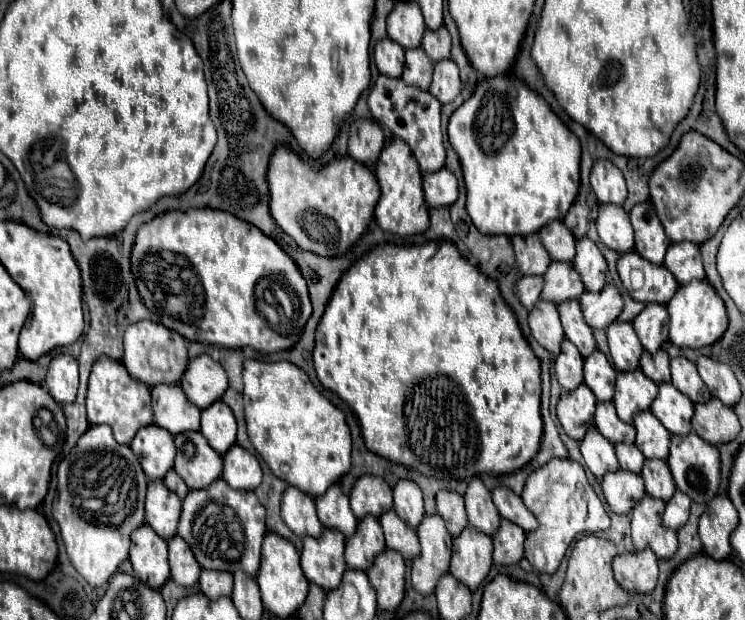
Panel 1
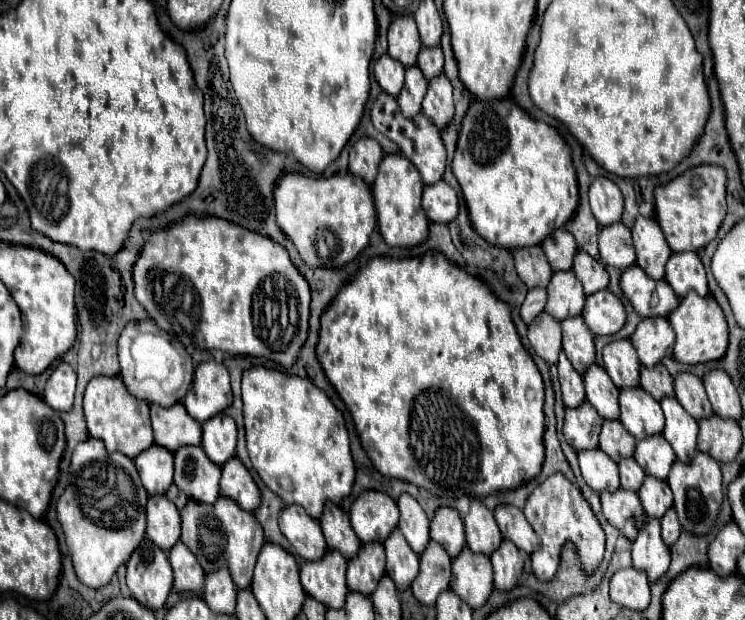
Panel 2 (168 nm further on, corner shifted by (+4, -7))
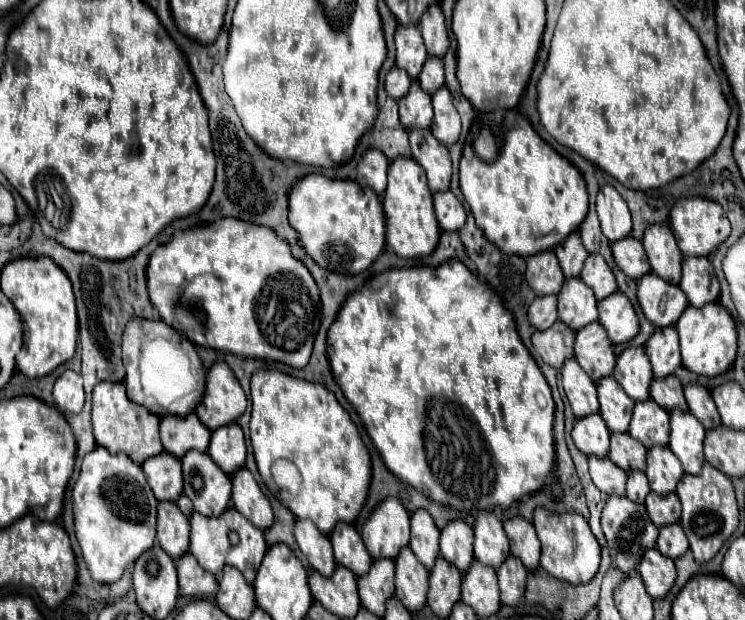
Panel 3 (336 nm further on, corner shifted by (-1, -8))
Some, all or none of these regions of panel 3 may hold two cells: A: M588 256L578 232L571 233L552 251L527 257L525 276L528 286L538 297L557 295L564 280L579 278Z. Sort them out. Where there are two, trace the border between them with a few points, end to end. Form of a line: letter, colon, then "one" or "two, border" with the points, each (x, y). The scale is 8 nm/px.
A: two, border (553, 249), (563, 275), (566, 278)

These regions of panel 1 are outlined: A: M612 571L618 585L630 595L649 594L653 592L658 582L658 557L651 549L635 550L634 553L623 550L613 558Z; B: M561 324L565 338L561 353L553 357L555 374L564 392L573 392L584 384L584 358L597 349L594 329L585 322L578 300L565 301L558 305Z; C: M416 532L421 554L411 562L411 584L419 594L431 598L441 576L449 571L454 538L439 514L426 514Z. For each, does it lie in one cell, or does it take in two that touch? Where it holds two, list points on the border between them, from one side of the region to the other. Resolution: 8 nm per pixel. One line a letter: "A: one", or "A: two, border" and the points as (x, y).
A: one
B: two, border (565, 338), (574, 345), (583, 358)
C: one

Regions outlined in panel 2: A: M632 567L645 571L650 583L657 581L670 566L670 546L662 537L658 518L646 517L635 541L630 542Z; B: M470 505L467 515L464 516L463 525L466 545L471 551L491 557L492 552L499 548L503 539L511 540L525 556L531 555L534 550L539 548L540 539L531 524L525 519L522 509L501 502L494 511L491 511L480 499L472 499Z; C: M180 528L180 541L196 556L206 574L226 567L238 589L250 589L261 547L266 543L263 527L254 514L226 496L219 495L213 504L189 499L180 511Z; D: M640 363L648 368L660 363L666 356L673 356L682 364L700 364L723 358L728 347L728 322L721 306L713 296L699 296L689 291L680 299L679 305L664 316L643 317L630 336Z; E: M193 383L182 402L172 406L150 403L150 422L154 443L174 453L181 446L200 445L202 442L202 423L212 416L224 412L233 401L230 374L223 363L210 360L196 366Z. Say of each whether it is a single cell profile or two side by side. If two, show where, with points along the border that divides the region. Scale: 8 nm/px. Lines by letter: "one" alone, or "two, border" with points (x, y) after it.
A: one
B: two, border (494, 511), (494, 520), (504, 538)
C: one
D: two, border (666, 317), (675, 336), (672, 355)
E: two, border (182, 402), (185, 410), (201, 423)

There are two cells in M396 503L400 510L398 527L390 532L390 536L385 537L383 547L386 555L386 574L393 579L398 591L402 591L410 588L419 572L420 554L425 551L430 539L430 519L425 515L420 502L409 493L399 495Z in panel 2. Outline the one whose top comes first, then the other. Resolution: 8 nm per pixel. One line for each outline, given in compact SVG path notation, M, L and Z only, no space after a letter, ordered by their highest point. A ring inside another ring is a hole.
M409 493L399 495L396 503L400 510L398 530L414 552L423 553L430 539L430 519L420 502Z
M398 527L385 537L386 574L393 579L398 591L410 588L420 569L420 554L409 547Z

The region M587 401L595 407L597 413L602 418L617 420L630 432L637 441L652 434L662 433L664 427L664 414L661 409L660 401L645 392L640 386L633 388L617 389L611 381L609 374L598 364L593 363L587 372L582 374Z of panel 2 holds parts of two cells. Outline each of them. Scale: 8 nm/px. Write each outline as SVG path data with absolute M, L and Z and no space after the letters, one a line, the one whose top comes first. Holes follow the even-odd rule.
M593 363L582 374L587 401L595 407L602 418L617 420L620 414L619 392L609 374L598 364Z
M640 386L622 388L619 392L619 422L637 441L662 433L664 414L660 401Z

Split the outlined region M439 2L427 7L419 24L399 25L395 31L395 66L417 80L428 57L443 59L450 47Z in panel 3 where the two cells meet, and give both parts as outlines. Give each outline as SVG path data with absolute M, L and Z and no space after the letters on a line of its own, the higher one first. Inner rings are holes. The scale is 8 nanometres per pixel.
M439 2L427 7L419 21L424 45L429 57L443 59L450 47L448 29Z
M419 24L399 25L395 31L395 66L417 80L428 57Z

